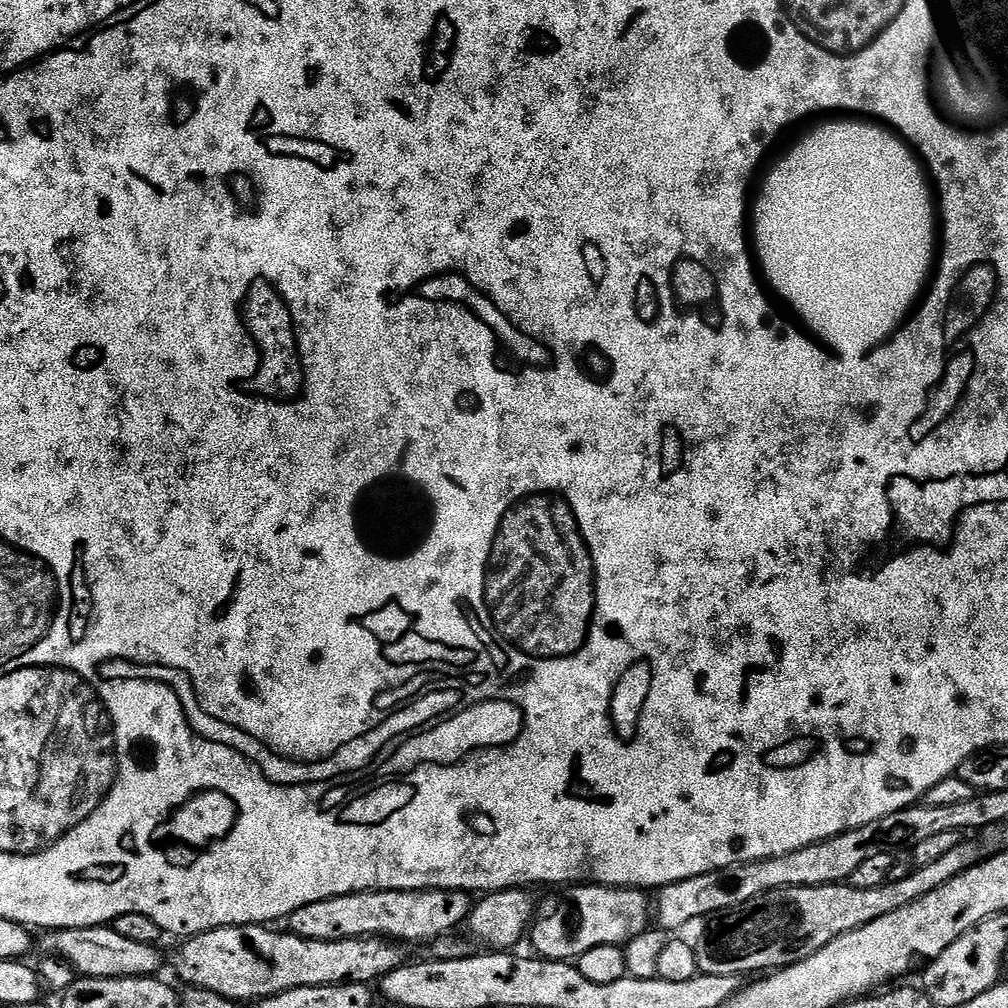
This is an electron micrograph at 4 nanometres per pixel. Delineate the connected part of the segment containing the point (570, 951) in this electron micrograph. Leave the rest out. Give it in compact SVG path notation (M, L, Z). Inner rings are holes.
M584 882L565 892L568 893L557 904L548 904L545 908L543 905L531 925L531 951L537 957L576 962L594 946L623 946L650 926L650 900L641 889L605 888L603 884Z

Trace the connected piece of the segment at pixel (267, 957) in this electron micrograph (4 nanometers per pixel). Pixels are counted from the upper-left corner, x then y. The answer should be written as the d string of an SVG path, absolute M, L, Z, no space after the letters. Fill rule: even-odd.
M244 924L189 936L176 952L176 972L185 985L216 991L232 1001L255 1002L302 986L371 985L406 963L405 945L387 938L349 936L342 940L307 940L293 936L288 930L272 930L259 924Z

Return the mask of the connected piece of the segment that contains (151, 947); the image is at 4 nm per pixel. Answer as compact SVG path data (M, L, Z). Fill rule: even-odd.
M101 926L99 928L62 928L59 930L48 930L43 933L44 936L41 938L39 937L38 940L38 948L41 948L41 953L50 955L50 956L59 956L60 959L66 961L70 967L75 968L77 973L81 977L84 978L91 978L93 980L105 980L106 978L122 978L123 976L147 976L149 978L155 977L157 975L156 972L160 968L160 948L157 947L155 944L143 944L142 942L130 942L126 938L121 938L117 932L111 928L111 926Z

